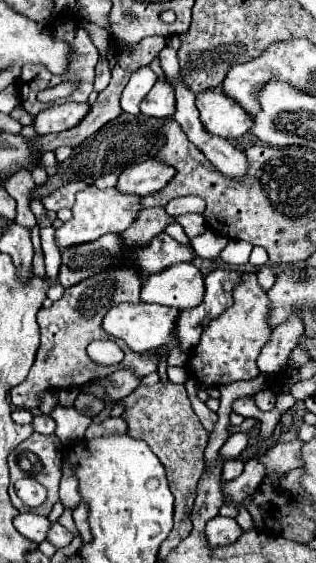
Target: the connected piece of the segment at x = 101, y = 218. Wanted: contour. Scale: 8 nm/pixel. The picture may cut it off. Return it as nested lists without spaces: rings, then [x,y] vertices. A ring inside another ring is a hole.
[[[94,185],[86,187],[80,195],[76,195],[76,203],[72,207],[72,219],[62,223],[62,227],[58,227],[54,233],[58,249],[62,251],[62,249],[68,249],[74,245],[90,243],[90,241],[96,241],[98,237],[102,237],[106,233],[122,233],[124,229],[128,229],[136,221],[138,213],[142,211],[140,199],[142,199],[140,195],[122,193],[116,189],[100,191]]]

